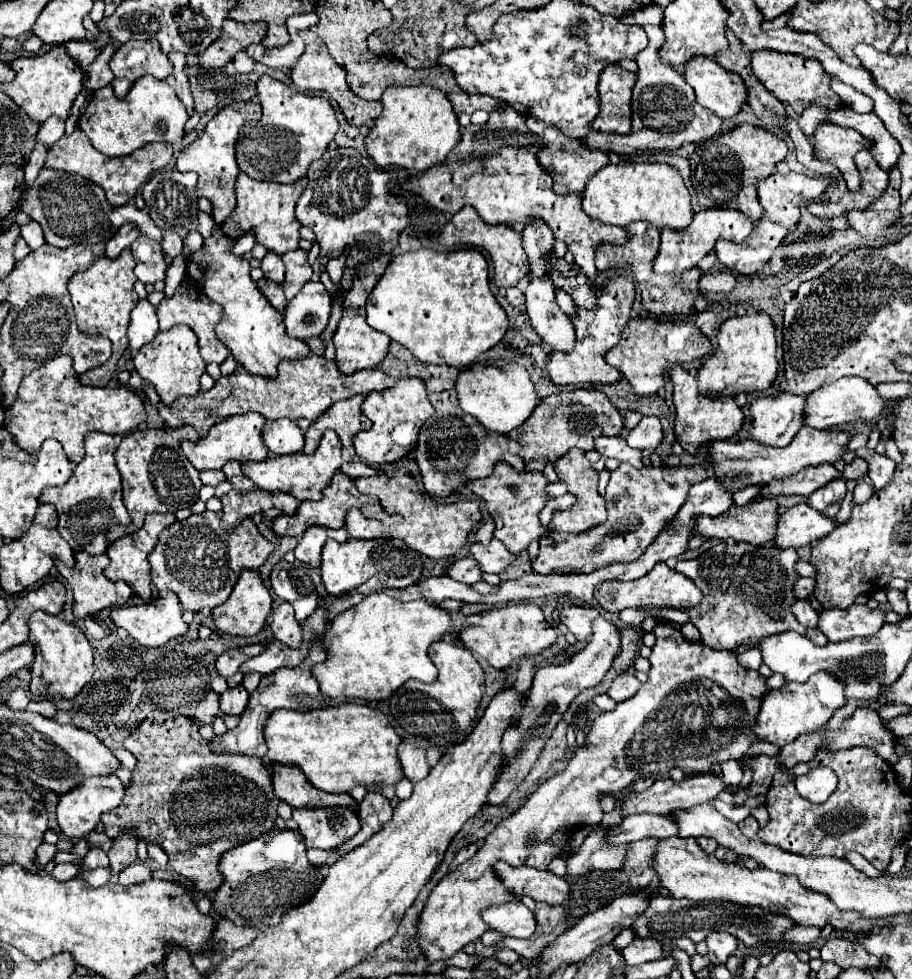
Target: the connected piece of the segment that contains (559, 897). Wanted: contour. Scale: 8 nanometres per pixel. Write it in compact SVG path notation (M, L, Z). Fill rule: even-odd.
M506 863L496 865L496 873L502 877L506 889L512 889L516 897L530 895L538 903L564 905L570 897L570 885L564 877L550 871L540 871L532 867L510 867Z

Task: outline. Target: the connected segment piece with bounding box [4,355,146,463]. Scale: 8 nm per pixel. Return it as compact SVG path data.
M68 355L50 359L40 369L24 377L18 389L16 403L6 409L4 427L16 437L20 449L36 455L46 439L62 443L66 457L72 463L82 461L82 441L88 431L102 431L110 435L126 435L146 421L142 399L128 387L84 387L78 375L72 375L72 359Z

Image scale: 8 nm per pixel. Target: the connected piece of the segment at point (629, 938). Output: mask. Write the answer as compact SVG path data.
M632 928L623 929L618 933L618 935L612 941L612 944L616 947L616 949L624 949L628 946L634 939L636 938Z

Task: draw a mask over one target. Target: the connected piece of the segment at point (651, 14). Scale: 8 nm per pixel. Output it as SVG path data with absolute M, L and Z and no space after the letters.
M648 5L648 7L642 7L638 11L634 11L634 19L632 19L632 13L628 13L628 23L636 23L636 25L646 25L646 23L652 23L652 25L662 25L662 19L664 19L664 11L660 5Z

